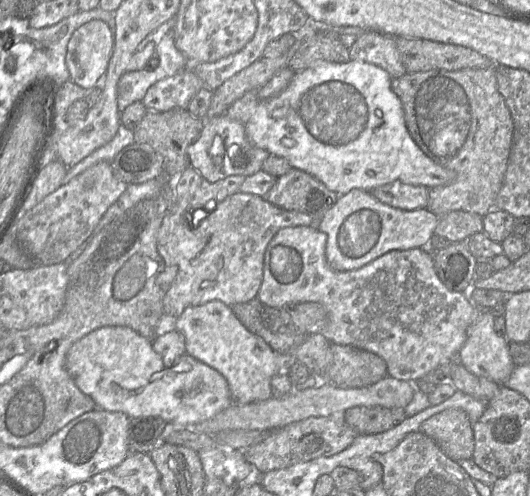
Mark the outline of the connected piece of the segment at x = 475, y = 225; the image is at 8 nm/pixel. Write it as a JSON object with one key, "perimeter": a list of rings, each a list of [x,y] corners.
{"perimeter":[[[456,210],[439,217],[434,234],[446,237],[450,241],[463,241],[481,231],[483,231],[483,216]]]}

